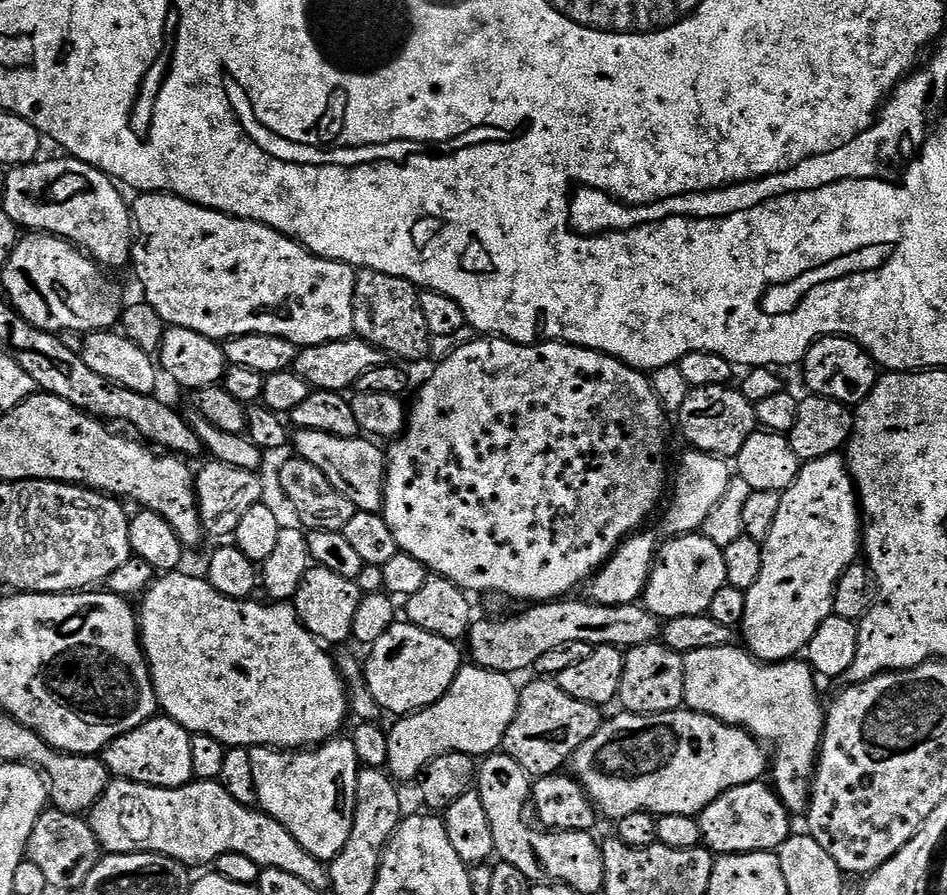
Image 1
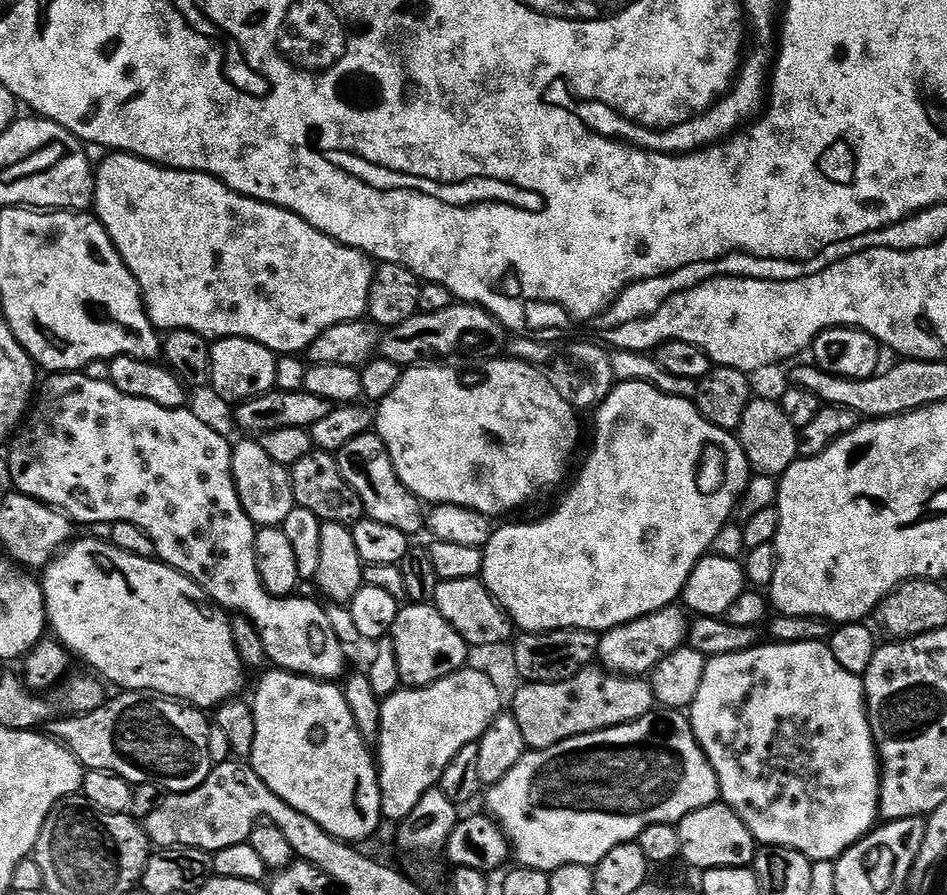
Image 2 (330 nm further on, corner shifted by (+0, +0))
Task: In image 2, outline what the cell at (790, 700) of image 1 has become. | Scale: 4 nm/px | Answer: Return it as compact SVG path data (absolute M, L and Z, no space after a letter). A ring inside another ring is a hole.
M818 640L793 644L764 642L738 654L711 657L702 674L698 698L694 698L692 703L690 719L692 733L700 743L700 748L706 754L720 783L720 800L731 806L742 818L742 822L746 822L757 845L793 848L806 854L813 862L835 862L844 851L877 827L880 816L880 757L868 721L868 705L864 702L864 681L857 673L838 666L838 658L834 658L827 643Z

